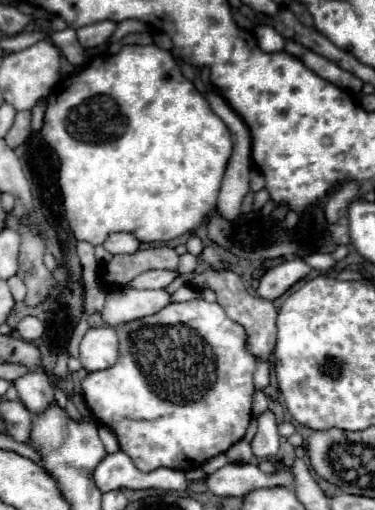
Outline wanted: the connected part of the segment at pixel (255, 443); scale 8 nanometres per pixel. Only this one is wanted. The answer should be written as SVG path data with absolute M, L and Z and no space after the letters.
M266 410L258 416L258 432L252 440L252 452L258 458L274 458L278 452L278 430L276 430L276 416L272 410Z

